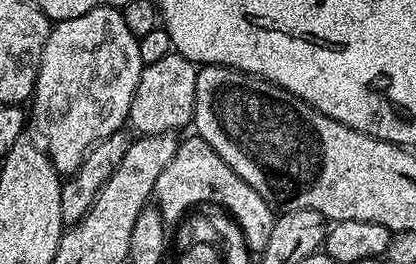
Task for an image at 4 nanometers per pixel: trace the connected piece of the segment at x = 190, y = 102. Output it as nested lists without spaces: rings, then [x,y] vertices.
[[[172,52],[162,60],[143,67],[141,80],[137,80],[137,92],[133,92],[129,126],[136,135],[170,134],[179,132],[182,126],[190,127],[195,117],[197,96],[196,63],[185,56]]]

